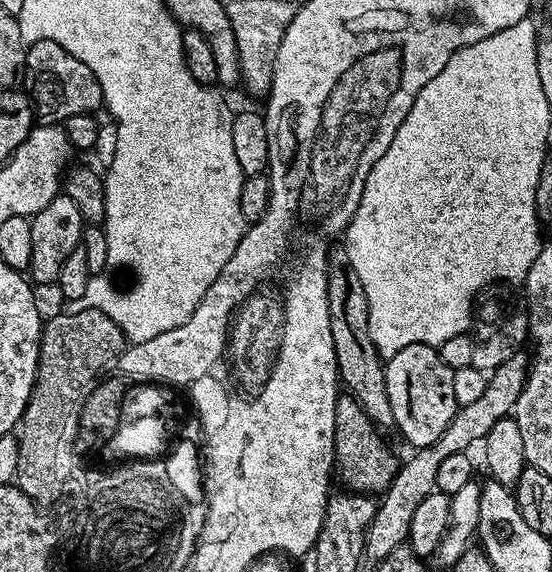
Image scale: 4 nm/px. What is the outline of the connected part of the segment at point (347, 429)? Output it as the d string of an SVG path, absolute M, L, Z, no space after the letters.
M340 394L339 403L335 406L335 466L337 479L348 491L357 491L360 495L370 495L372 497L382 496L387 486L393 481L393 477L399 471L401 462L400 456L395 456L391 452L391 447L382 439L380 428L376 427L373 420L363 412L361 405L350 395Z

